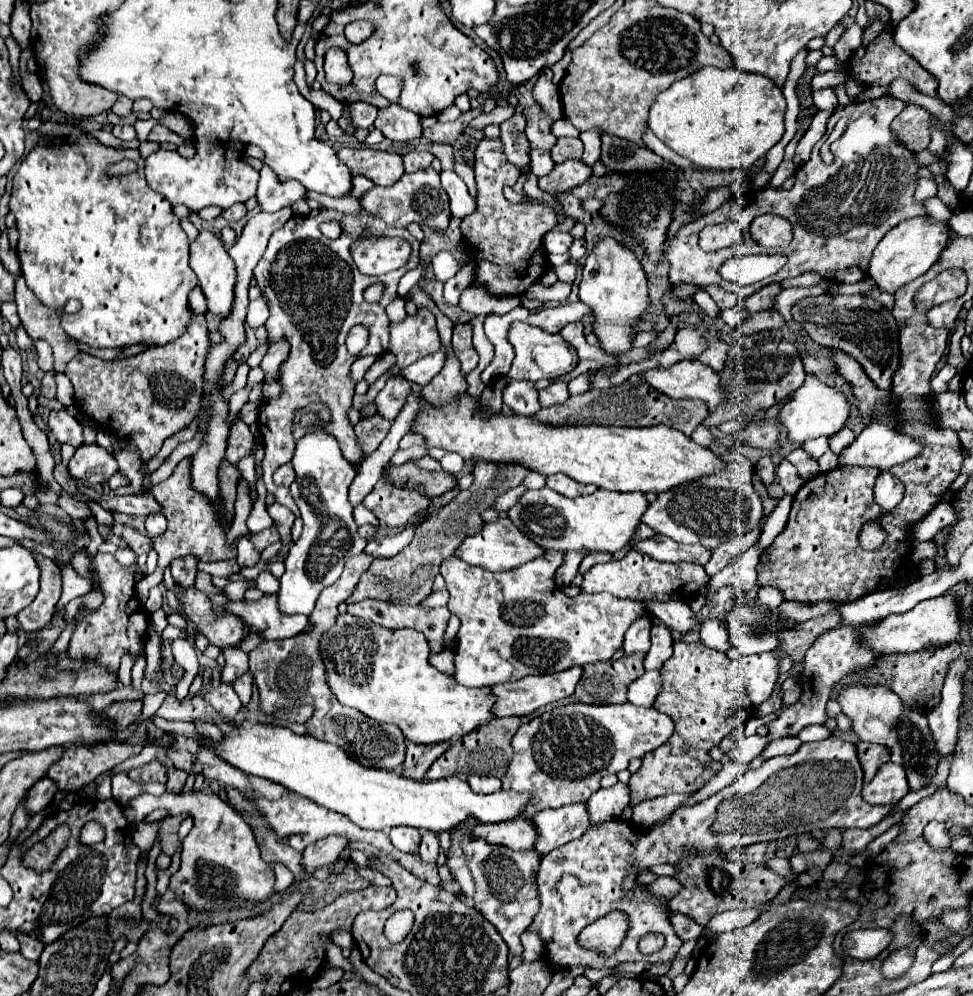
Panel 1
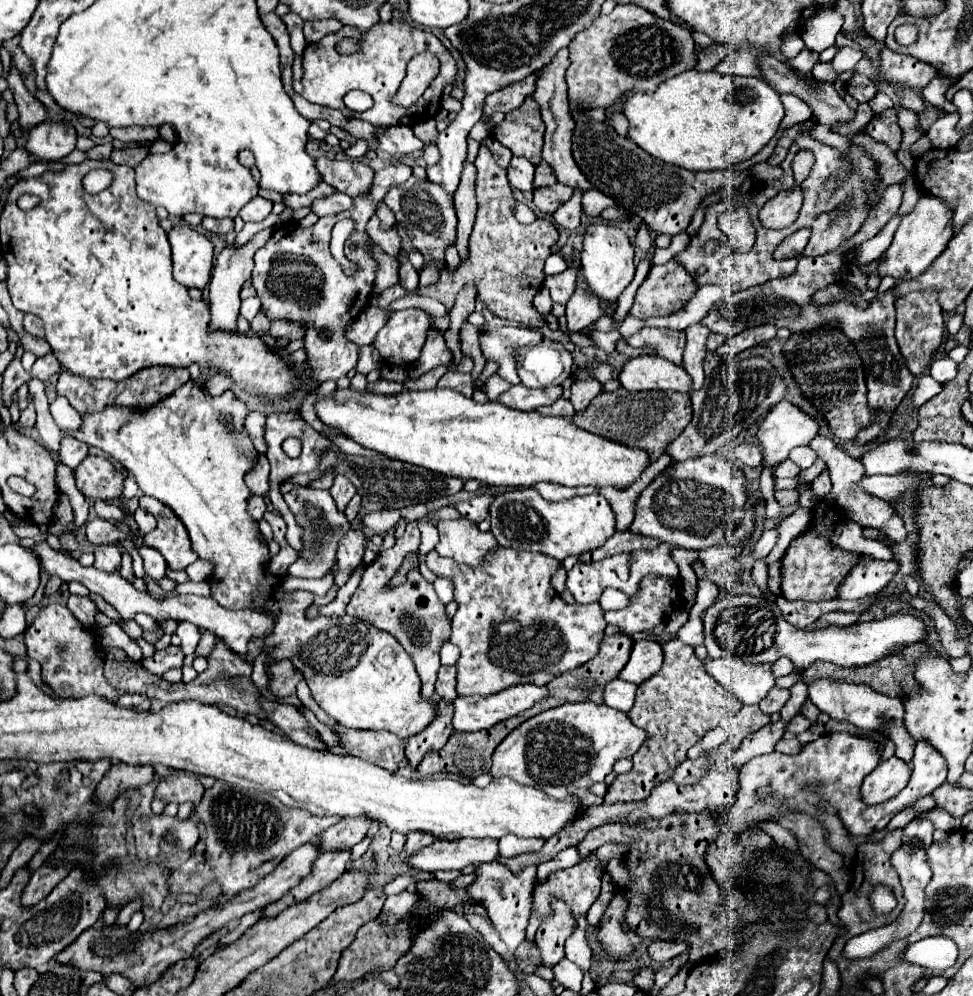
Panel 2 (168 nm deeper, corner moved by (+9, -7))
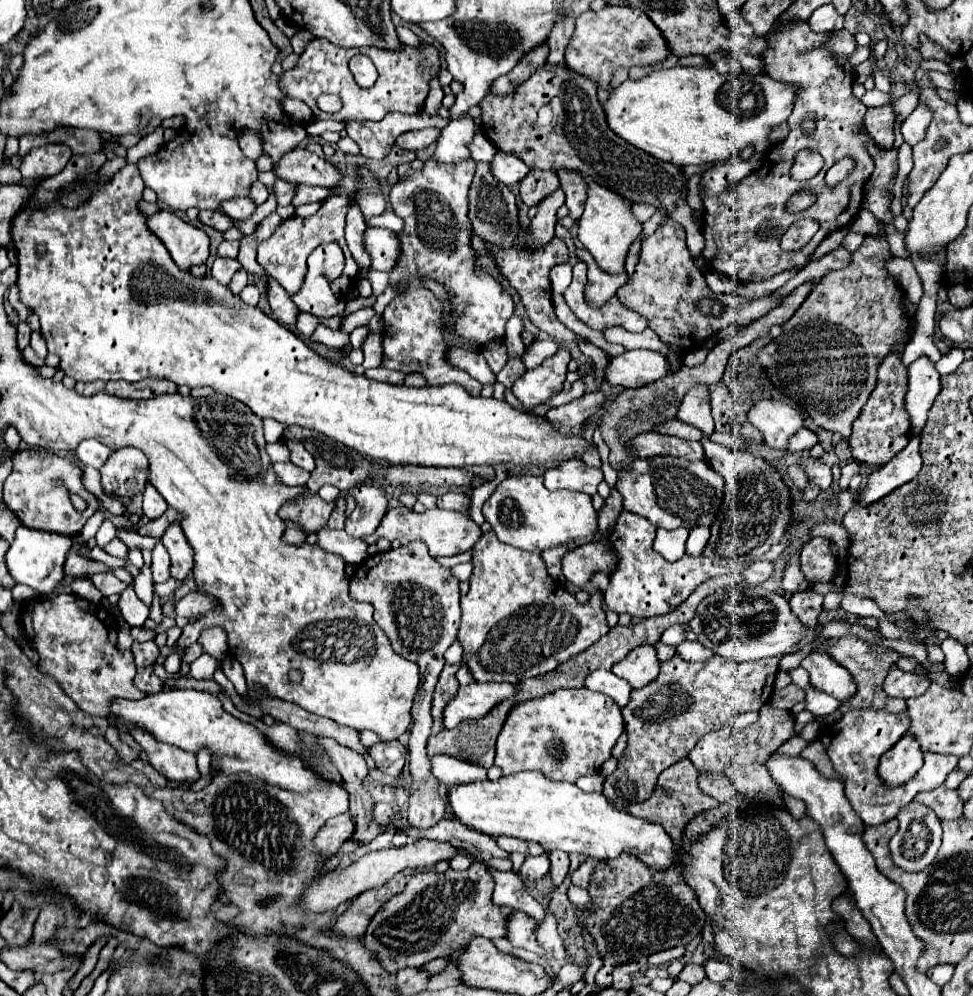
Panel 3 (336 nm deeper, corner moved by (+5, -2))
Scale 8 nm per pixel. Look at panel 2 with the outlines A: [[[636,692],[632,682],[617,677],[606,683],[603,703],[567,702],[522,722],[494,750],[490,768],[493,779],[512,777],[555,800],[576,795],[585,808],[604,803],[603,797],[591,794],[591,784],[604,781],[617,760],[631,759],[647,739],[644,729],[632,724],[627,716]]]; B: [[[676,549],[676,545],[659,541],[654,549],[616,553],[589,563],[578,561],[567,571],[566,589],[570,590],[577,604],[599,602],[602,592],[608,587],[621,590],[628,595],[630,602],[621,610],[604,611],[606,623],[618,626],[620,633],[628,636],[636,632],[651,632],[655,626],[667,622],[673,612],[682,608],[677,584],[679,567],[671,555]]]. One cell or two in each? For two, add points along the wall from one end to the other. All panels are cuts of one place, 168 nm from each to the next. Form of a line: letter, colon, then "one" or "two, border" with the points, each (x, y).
A: two, border (603, 703), (615, 708), (626, 713)
B: two, border (676, 582), (669, 577), (648, 573), (639, 582), (638, 590), (633, 595), (628, 596)

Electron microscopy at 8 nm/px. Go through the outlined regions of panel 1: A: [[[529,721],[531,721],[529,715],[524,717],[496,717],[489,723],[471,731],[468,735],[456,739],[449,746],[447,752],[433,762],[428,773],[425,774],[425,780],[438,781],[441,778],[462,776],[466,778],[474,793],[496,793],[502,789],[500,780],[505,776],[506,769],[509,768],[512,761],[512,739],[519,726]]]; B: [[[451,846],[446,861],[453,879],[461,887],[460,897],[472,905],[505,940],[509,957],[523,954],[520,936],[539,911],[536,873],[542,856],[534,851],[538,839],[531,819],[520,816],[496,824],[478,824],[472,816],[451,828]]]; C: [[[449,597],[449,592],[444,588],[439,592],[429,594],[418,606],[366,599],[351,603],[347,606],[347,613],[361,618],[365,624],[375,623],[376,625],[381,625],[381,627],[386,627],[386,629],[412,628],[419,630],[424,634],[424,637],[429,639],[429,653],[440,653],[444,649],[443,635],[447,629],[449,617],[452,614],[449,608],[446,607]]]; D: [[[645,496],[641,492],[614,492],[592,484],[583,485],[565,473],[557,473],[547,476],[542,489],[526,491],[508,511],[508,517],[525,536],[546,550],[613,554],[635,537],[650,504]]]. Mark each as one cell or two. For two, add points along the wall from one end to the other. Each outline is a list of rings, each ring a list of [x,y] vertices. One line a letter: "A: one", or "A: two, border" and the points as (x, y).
A: two, border (466, 778), (469, 775), (486, 775), (500, 779)
B: two, border (478, 824), (472, 833), (490, 843), (502, 844), (514, 850), (533, 850)
C: two, border (418, 606), (422, 609), (445, 606)
D: two, border (545, 486), (568, 497), (581, 496), (597, 490)

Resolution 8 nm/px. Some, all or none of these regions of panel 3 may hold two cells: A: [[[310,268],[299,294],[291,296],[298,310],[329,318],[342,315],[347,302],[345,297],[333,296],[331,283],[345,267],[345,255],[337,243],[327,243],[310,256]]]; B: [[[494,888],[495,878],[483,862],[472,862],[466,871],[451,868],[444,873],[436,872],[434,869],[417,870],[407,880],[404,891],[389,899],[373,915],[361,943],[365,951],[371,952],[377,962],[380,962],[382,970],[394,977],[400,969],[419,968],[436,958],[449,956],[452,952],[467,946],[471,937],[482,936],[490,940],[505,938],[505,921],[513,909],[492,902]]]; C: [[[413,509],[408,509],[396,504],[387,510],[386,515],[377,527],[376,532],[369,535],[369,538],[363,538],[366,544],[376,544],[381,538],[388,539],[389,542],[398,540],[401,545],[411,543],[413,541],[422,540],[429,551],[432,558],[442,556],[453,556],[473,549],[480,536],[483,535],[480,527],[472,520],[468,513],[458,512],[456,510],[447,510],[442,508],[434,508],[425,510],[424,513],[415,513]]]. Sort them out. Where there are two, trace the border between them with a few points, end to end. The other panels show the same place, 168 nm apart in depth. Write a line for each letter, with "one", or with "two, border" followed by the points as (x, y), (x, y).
A: one
B: one
C: one

